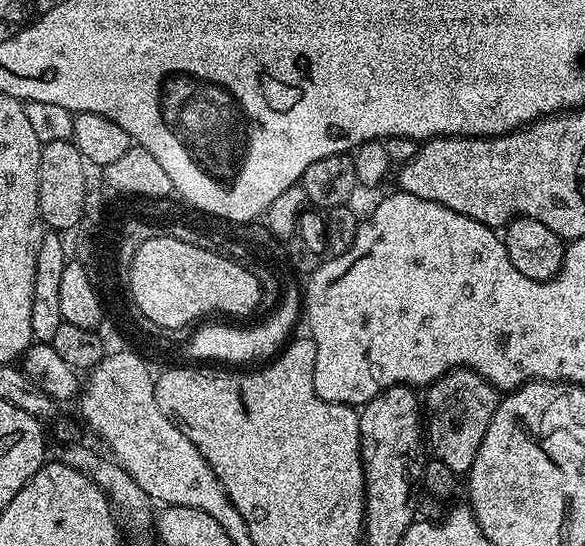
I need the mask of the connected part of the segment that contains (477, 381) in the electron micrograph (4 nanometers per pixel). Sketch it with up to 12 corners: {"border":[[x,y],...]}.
{"border":[[453,369],[428,386],[430,452],[466,474],[498,390]]}

